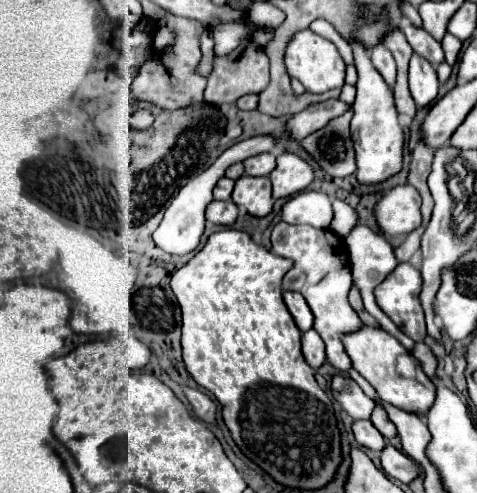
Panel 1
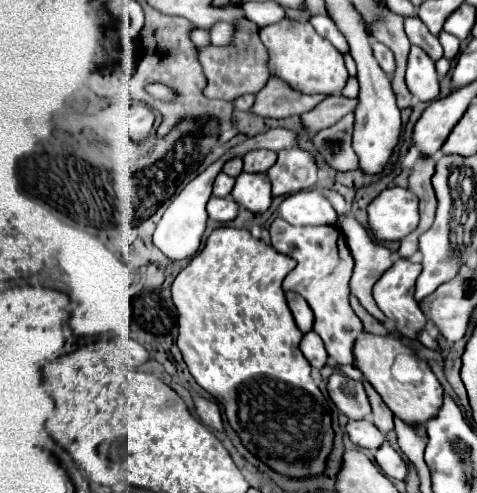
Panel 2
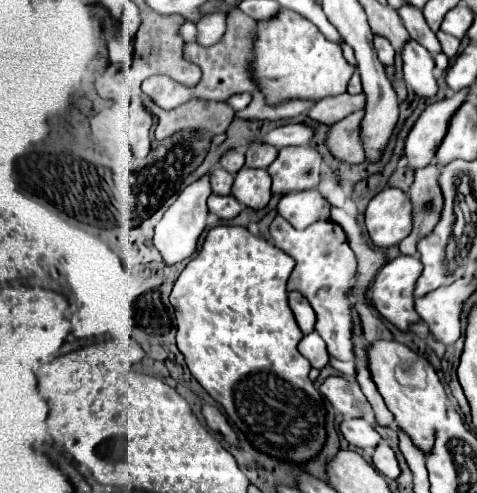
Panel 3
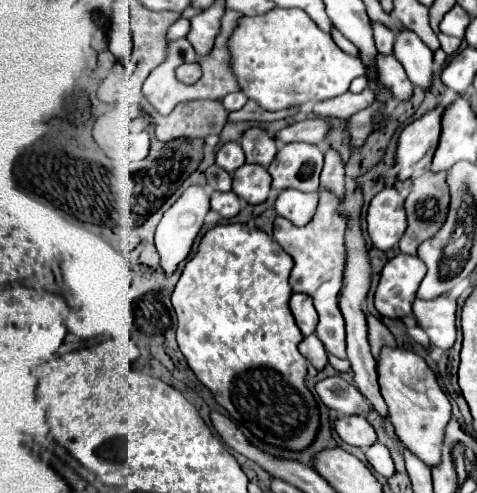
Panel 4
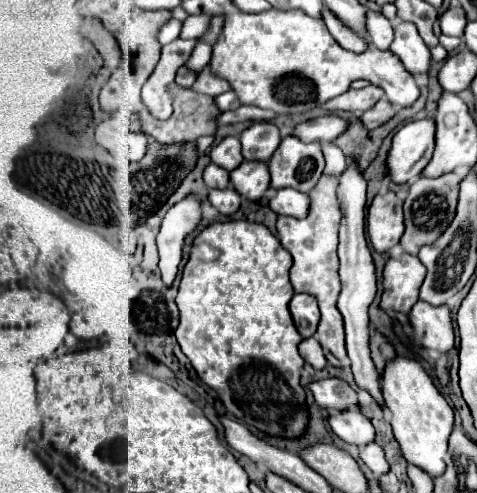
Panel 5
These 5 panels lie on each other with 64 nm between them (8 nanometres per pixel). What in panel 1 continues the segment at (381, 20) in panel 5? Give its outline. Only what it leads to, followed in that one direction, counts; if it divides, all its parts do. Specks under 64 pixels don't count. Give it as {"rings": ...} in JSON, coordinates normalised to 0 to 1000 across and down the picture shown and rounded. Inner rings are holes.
{"rings":[[[801,89],[780,97],[776,101],[776,118],[780,118],[780,130],[784,138],[801,150],[805,166],[822,178],[826,174],[826,162],[830,162],[830,126],[822,118],[822,110],[813,105],[813,97],[805,97]]]}

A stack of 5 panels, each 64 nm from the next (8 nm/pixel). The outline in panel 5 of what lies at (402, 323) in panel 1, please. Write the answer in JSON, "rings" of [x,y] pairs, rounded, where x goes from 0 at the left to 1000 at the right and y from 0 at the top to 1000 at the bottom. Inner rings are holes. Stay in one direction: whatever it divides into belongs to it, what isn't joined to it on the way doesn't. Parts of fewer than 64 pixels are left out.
{"rings":[[[847,511],[839,523],[818,523],[805,540],[805,592],[801,592],[797,625],[805,633],[826,629],[855,637],[864,617],[872,617],[876,609],[876,592],[889,572],[889,560],[893,560],[893,544],[872,519]]]}

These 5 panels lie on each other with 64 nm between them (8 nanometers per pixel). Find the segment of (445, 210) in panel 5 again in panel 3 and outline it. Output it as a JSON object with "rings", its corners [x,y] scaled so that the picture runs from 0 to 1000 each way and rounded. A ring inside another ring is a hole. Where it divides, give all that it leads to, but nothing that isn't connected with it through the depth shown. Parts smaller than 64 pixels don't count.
{"rings":[[[910,333],[876,341],[868,353],[868,369],[860,377],[860,398],[868,418],[868,462],[860,479],[851,479],[839,491],[843,515],[868,519],[876,487],[889,483],[897,471],[906,471],[906,462],[922,442],[927,398],[922,398],[922,377],[914,373],[914,357],[918,341]]]}

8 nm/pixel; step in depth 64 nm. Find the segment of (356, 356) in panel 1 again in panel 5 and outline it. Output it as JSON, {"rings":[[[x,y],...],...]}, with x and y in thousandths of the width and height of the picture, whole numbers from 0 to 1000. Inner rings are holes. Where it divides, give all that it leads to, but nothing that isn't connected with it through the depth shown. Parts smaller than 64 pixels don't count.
{"rings":[[[826,722],[813,730],[801,755],[801,803],[818,832],[818,860],[847,929],[860,941],[889,949],[901,966],[931,957],[931,917],[952,864],[952,836],[906,779],[906,767],[893,759],[885,738],[851,722]]]}

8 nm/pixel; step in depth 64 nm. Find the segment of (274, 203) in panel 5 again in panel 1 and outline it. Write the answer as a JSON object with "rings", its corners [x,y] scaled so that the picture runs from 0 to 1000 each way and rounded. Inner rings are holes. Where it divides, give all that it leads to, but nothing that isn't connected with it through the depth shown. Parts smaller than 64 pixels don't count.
{"rings":[[[633,389],[612,398],[591,422],[591,446],[604,454],[650,454],[688,462],[696,450],[696,406],[679,389]]]}

